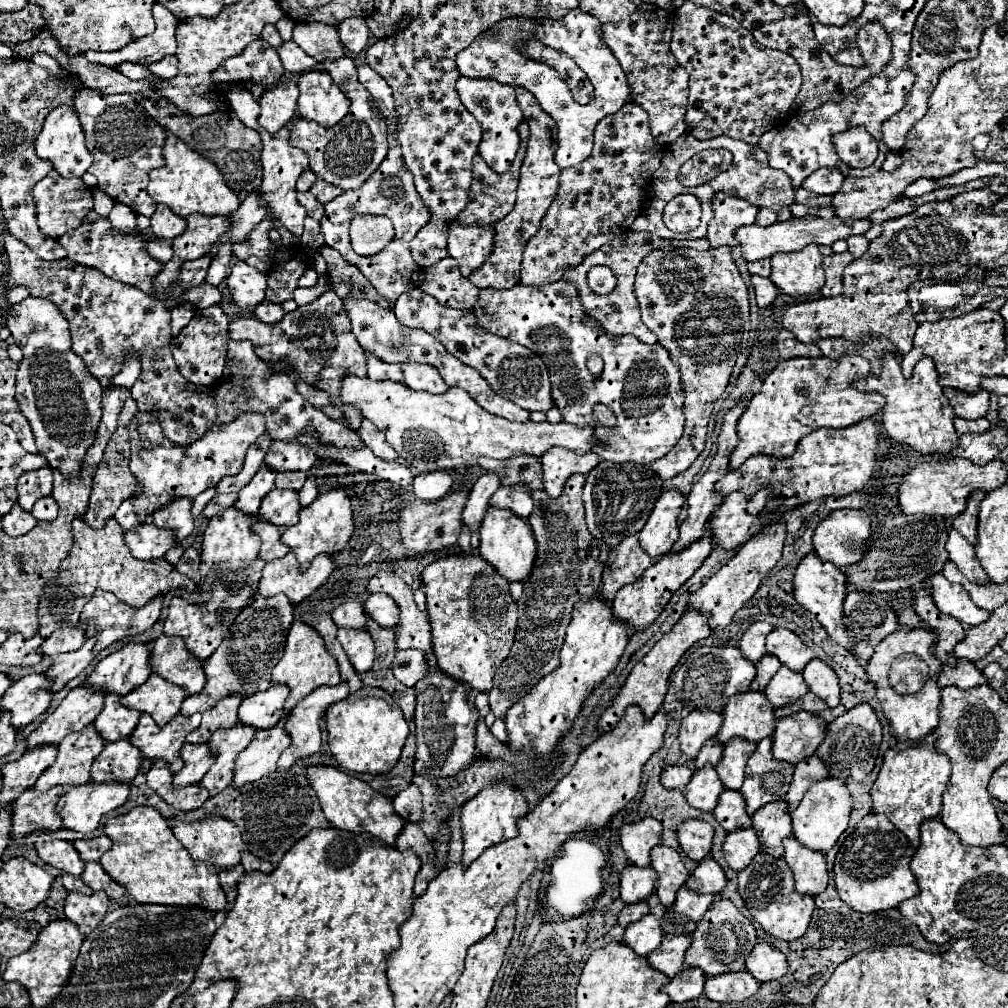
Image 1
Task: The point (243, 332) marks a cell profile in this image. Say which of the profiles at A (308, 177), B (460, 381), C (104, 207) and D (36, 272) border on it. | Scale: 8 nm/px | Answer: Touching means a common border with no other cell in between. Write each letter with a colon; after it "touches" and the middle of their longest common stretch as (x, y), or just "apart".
A: apart
B: touches (350, 327)
C: apart
D: touches (253, 349)

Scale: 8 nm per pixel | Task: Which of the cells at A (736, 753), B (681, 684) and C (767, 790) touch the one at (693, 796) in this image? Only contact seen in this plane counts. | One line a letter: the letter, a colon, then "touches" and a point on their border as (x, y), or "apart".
A: touches (719, 777)
B: apart
C: apart

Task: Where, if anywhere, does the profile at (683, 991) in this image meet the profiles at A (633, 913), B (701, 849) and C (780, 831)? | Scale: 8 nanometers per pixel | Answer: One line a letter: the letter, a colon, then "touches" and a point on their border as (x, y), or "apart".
A: apart
B: apart
C: apart

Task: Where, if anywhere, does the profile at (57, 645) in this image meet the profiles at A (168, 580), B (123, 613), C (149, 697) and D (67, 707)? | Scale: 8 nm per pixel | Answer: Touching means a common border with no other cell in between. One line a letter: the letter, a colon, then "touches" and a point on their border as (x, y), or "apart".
A: touches (60, 628)
B: touches (84, 629)
C: apart
D: apart

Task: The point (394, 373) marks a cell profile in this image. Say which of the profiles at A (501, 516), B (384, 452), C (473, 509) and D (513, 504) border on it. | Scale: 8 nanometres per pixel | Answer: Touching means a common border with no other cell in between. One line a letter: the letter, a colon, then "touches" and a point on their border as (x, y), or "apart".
A: apart
B: apart
C: apart
D: apart

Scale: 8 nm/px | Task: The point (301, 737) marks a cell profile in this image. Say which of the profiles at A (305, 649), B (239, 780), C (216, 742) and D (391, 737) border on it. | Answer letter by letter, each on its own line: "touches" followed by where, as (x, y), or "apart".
A: touches (309, 693)
B: touches (288, 744)
C: apart
D: touches (333, 703)

